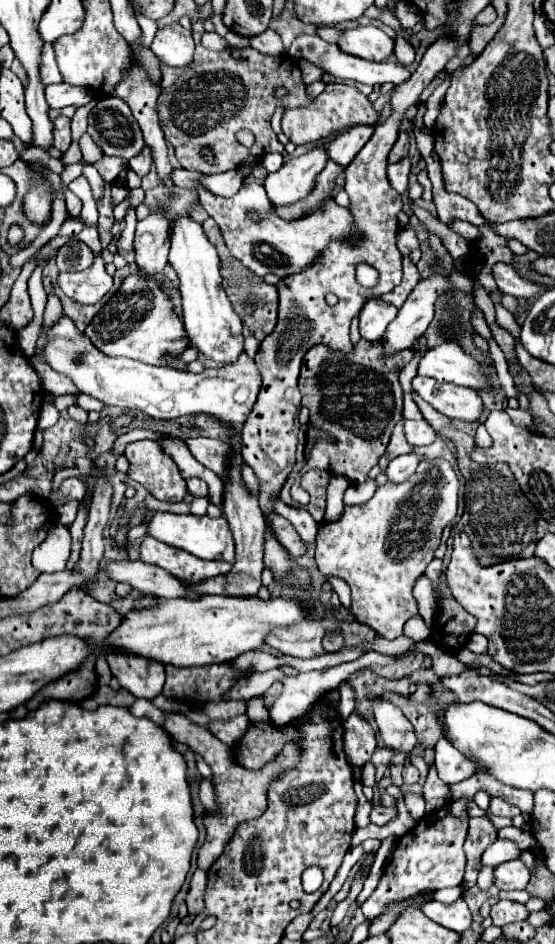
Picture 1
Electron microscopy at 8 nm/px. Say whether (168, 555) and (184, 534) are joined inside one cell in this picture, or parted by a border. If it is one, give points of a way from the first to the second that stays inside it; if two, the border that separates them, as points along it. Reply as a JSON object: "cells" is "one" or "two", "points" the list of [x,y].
{"cells":"two","points":[[148,536],[161,540],[170,546],[174,546],[174,548],[186,550],[186,552],[202,560],[220,559],[233,563]]}

